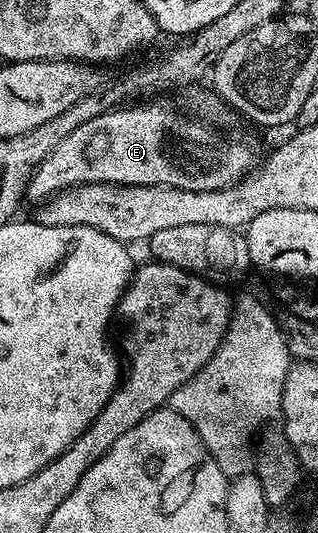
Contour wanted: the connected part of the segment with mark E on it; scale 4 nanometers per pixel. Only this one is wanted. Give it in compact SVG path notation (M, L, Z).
M158 102L151 106L138 105L142 104L109 110L107 114L96 116L96 120L88 120L88 124L80 124L80 128L68 132L68 136L64 136L64 140L60 140L60 144L56 144L56 148L38 163L30 183L26 185L25 197L31 198L34 204L41 204L47 198L53 198L59 190L82 186L85 182L107 182L113 186L171 186L192 192L208 192L232 186L255 169L254 150L244 139L229 138L213 130L206 123L209 121L197 117L185 118L180 111L170 106L161 106Z

